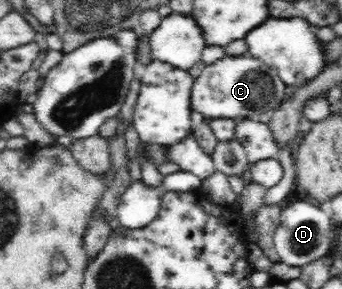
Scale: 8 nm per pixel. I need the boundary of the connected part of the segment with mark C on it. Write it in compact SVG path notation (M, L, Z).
M226 55L216 60L194 78L188 98L188 109L205 119L233 119L242 117L257 120L263 113L272 113L286 100L286 84L263 62L248 55Z

